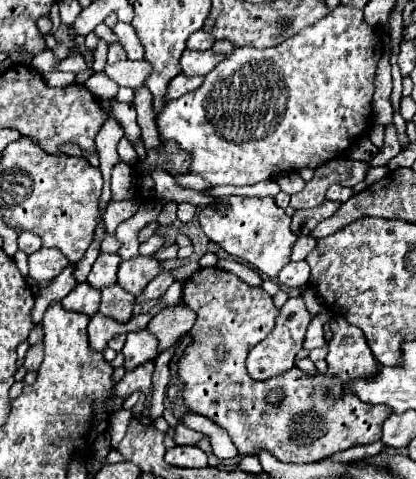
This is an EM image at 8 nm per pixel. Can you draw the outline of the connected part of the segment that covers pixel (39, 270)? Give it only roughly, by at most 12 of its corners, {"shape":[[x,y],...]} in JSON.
{"shape":[[58,248],[28,256],[30,278],[56,278],[70,260]]}

